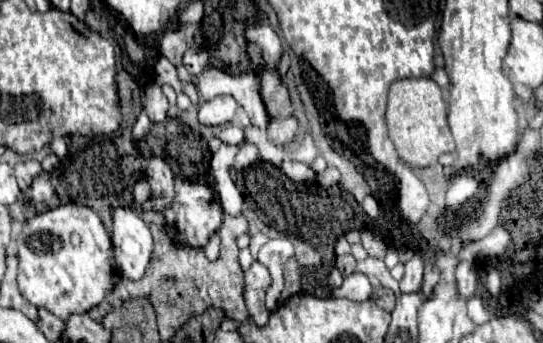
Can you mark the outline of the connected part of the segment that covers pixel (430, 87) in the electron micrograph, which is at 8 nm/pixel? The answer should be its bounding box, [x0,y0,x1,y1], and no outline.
[387,78,455,168]

